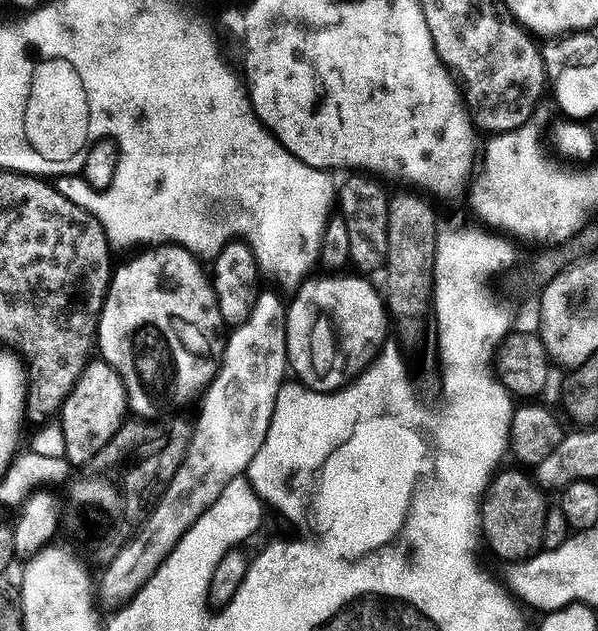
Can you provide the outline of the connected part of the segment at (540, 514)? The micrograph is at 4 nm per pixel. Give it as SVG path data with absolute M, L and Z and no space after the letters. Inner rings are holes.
M507 470L503 475L496 477L490 483L489 493L481 502L481 534L491 545L493 553L503 562L521 562L529 559L544 549L545 543L543 537L546 532L547 512L549 503L548 495L537 485L534 477L526 478L519 470Z

